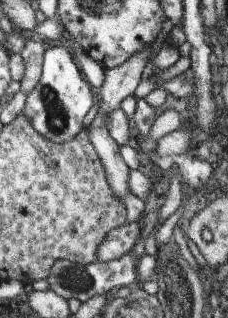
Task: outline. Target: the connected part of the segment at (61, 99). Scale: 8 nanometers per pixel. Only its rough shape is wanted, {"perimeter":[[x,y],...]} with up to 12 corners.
{"perimeter":[[46,48],[21,114],[69,142],[95,98],[67,48]]}

